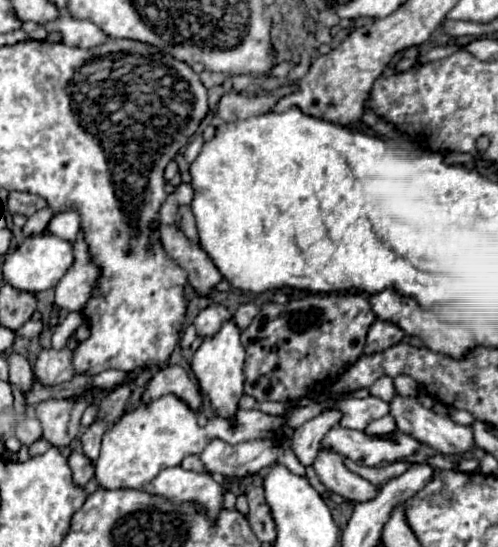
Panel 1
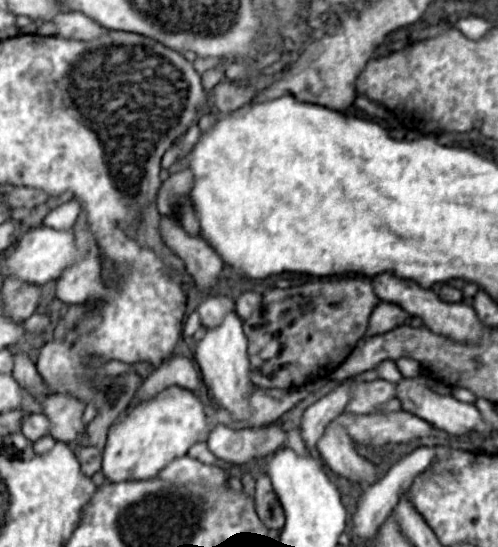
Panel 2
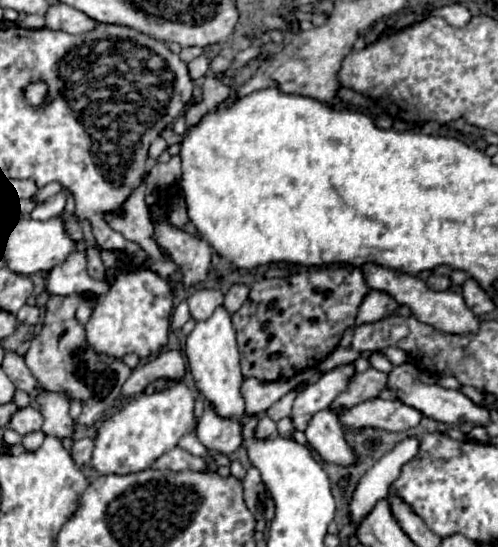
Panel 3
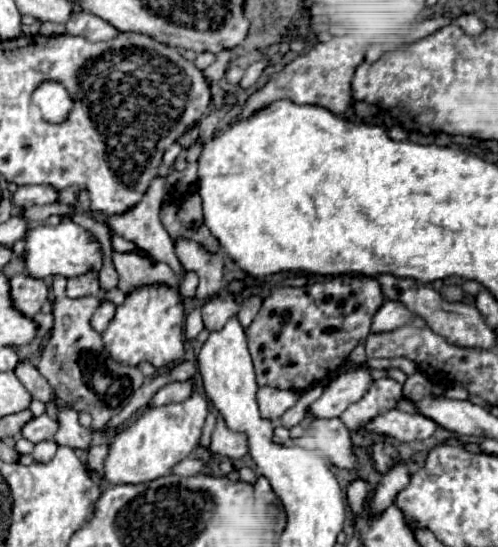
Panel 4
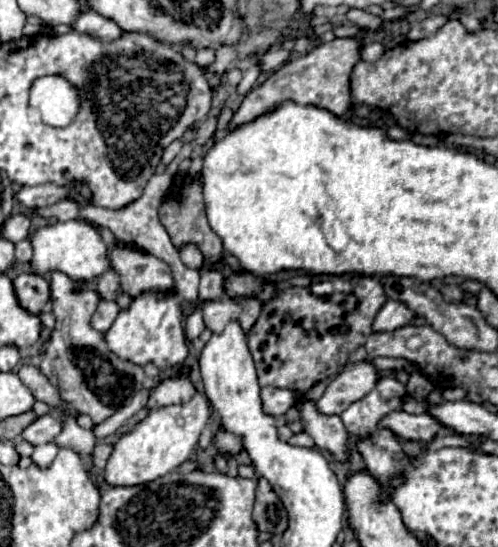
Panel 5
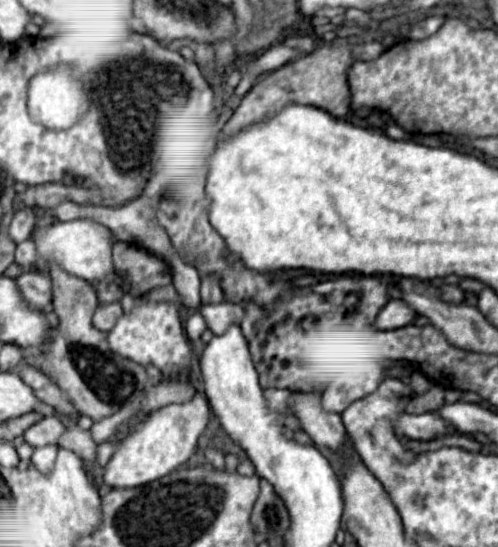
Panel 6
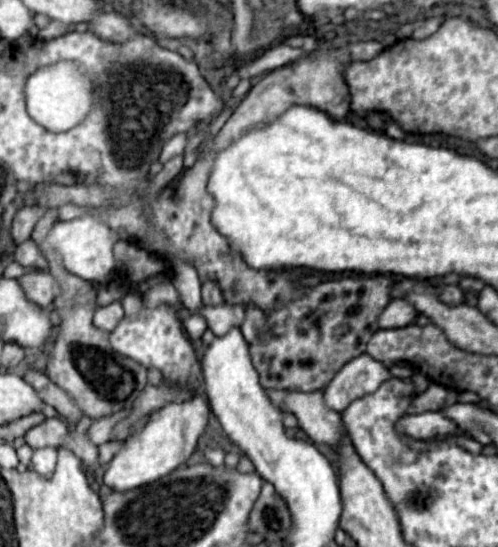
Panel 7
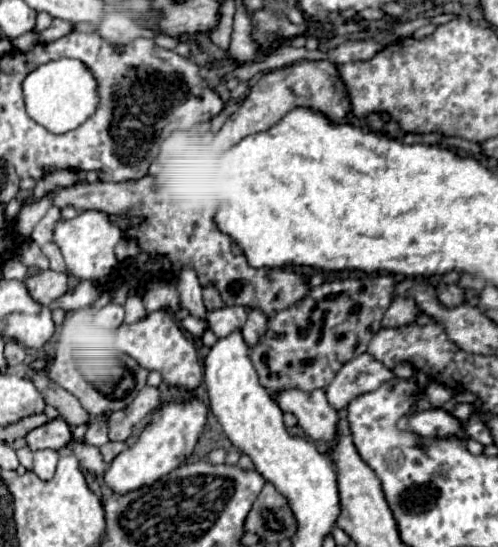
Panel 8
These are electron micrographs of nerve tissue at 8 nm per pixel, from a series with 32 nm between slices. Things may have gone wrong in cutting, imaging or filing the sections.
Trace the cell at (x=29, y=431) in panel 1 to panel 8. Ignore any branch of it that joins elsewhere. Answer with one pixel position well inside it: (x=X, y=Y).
(x=57, y=435)

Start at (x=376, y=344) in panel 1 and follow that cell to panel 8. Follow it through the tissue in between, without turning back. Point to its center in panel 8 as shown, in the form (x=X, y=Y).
(x=404, y=312)

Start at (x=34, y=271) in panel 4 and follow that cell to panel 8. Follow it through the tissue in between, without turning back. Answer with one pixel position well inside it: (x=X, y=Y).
(x=88, y=242)

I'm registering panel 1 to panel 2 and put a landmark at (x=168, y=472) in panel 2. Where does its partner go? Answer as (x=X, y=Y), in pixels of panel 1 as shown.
(x=161, y=482)

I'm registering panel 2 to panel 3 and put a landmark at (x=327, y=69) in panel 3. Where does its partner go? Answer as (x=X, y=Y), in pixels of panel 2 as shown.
(x=342, y=79)

